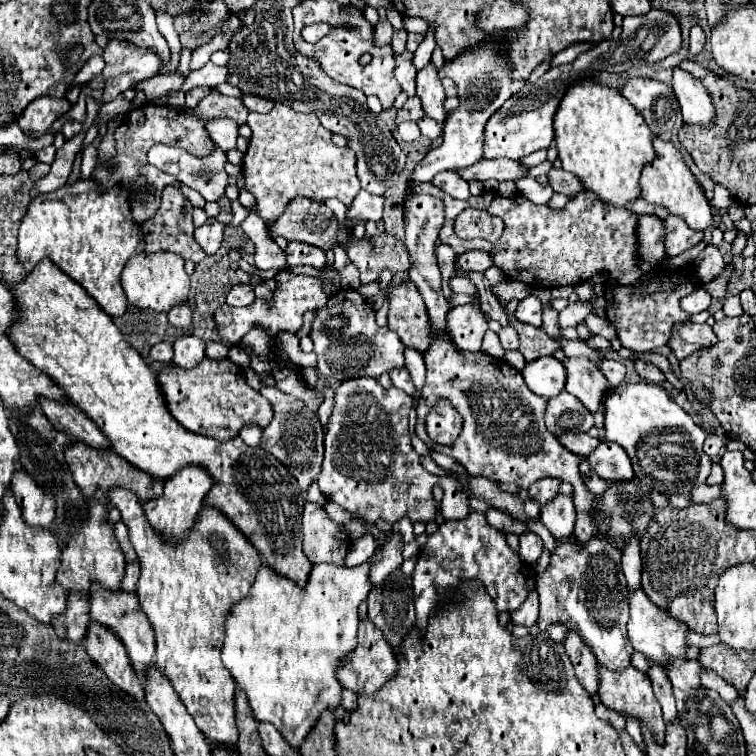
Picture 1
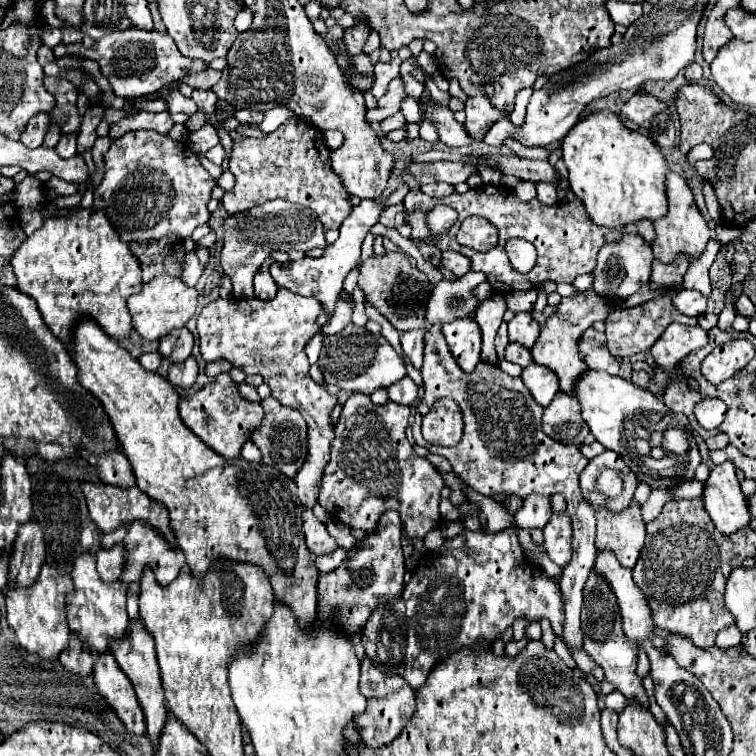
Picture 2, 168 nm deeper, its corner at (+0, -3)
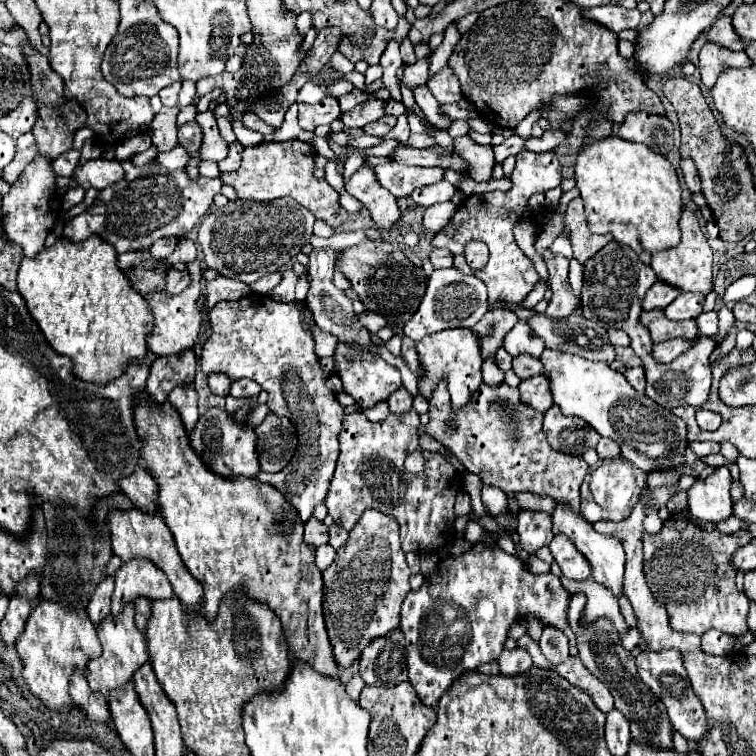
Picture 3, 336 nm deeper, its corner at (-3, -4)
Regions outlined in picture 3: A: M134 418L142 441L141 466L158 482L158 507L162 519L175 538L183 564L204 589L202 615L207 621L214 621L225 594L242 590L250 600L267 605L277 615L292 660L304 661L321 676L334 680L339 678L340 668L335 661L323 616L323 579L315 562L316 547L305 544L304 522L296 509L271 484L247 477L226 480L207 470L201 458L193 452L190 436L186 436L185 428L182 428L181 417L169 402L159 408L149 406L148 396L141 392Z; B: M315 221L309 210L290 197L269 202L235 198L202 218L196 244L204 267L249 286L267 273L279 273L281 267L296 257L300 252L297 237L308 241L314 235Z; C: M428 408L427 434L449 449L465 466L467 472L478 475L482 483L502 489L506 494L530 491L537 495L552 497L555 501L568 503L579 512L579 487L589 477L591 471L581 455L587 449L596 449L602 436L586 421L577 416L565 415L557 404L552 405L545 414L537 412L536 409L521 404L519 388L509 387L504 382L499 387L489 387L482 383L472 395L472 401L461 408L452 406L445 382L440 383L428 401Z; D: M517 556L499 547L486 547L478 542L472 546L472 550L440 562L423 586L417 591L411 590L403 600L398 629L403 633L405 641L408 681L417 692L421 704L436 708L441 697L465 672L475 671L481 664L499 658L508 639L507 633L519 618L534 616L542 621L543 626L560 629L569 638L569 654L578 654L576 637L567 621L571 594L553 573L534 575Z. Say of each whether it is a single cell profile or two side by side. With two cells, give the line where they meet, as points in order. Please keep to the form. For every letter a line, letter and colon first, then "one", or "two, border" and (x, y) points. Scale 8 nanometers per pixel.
A: one
B: one
C: two, border (544, 414), (542, 416), (541, 429), (549, 446), (558, 452), (572, 453), (580, 456)
D: one

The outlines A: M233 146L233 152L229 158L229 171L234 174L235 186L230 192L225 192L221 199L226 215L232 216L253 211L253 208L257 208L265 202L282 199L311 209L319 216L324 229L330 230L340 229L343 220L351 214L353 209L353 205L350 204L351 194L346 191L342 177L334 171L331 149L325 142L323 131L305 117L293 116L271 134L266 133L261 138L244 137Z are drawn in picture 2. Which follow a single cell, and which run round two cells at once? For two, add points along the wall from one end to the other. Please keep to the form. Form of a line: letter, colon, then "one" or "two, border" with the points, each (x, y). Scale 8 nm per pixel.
A: one

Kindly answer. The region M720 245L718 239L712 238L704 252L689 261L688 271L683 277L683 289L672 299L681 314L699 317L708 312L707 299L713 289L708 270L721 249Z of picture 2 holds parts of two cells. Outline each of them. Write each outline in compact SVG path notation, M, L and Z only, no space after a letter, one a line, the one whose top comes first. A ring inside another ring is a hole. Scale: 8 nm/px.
M712 238L704 252L689 261L688 271L683 277L683 289L696 290L701 292L703 296L711 297L713 287L710 284L708 270L712 266L714 259L716 259L716 254L721 249L720 245L721 242L718 239Z
M682 289L680 293L672 299L672 303L674 303L674 307L678 309L681 314L699 317L708 312L707 299L708 297L703 296L701 292Z

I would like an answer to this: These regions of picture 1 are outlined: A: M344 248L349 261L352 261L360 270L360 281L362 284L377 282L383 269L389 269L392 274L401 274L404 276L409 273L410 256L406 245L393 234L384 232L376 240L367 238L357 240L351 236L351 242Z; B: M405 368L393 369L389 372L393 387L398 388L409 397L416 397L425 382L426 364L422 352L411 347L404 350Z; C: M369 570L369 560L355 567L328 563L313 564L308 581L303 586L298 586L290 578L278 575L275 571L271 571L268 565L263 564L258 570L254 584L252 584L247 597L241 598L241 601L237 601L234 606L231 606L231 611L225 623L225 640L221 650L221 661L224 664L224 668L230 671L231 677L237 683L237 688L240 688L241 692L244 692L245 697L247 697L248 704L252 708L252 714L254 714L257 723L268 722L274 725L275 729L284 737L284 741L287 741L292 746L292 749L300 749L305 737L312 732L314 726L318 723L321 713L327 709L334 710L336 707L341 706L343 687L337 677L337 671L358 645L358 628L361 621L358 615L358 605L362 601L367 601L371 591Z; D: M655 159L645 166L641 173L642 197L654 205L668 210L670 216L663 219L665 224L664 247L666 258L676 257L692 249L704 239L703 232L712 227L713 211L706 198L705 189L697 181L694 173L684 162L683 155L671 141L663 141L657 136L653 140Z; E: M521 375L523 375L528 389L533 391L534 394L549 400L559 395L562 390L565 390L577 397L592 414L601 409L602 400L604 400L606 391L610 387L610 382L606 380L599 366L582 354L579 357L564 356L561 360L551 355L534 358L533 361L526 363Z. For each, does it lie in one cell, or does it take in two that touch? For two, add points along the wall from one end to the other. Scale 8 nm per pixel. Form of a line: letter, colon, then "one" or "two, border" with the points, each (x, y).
A: one
B: two, border (405, 368), (409, 373), (416, 394)
C: one
D: two, border (670, 215), (679, 216), (691, 228), (703, 231)
E: two, border (561, 360), (560, 362), (566, 374), (565, 389)

